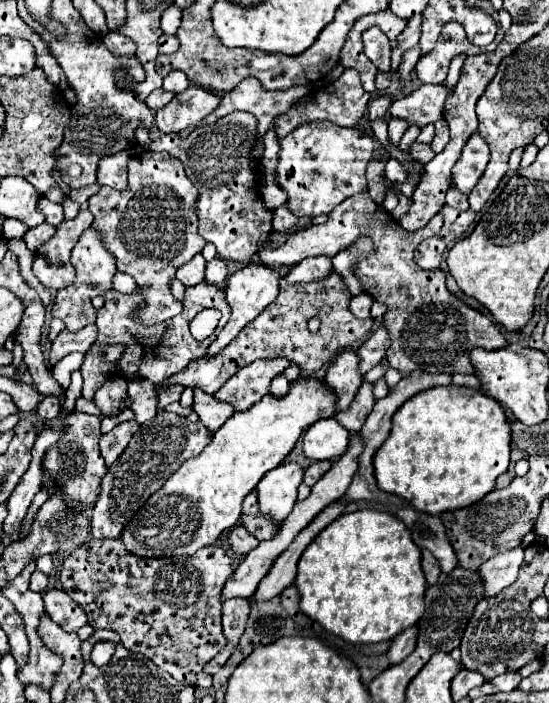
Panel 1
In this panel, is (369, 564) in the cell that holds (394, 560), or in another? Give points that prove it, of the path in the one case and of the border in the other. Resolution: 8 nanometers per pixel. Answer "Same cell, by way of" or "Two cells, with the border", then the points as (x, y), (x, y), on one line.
Same cell, by way of (382, 564)

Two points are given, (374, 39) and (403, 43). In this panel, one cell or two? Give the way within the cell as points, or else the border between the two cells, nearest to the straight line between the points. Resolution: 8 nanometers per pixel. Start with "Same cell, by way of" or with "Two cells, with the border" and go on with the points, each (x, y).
Two cells, with the border (392, 49), (390, 57), (392, 71)

